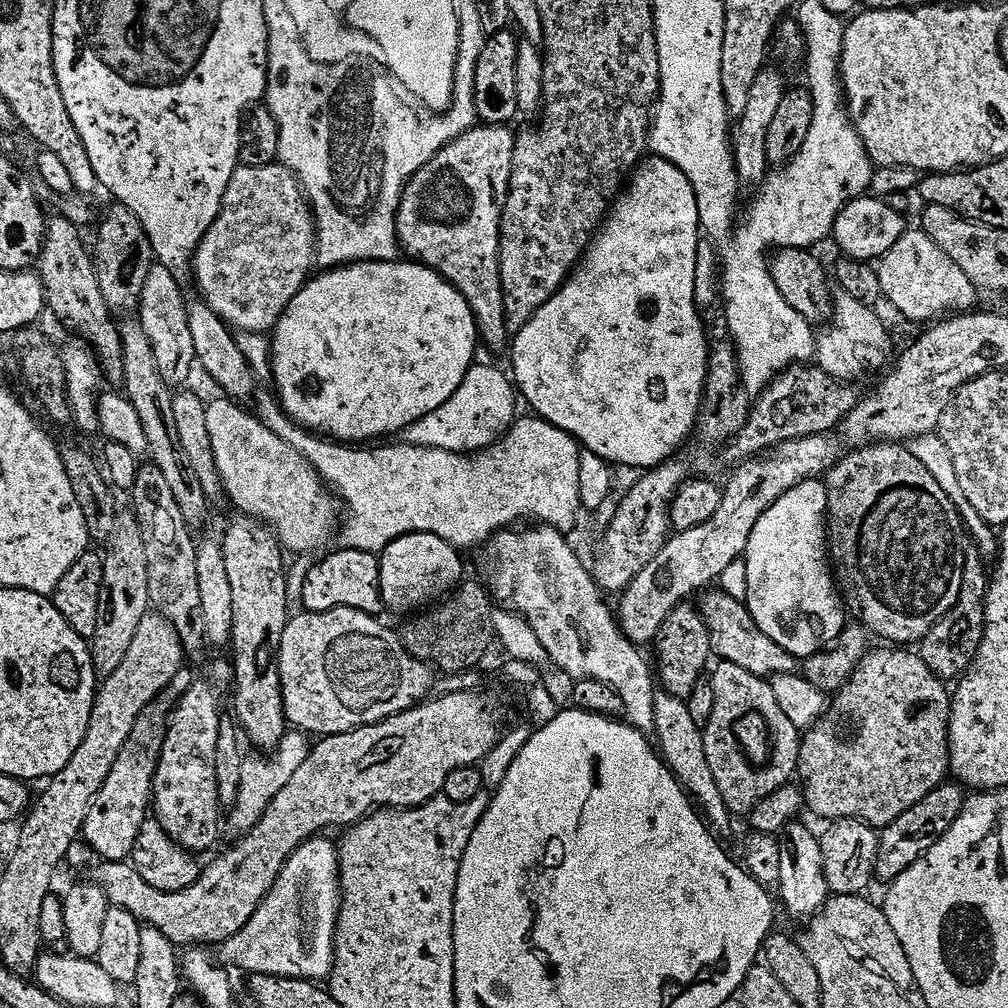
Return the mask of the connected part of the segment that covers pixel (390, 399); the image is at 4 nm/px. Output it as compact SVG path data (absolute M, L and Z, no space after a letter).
M367 260L361 264L345 264L343 268L330 268L321 271L321 276L313 275L307 284L298 290L298 294L286 306L286 310L278 318L275 328L270 333L272 374L275 380L275 393L279 397L281 407L293 423L300 424L313 434L349 446L360 446L365 442L376 442L379 436L392 438L403 433L414 422L418 422L426 414L438 410L442 402L446 402L462 386L462 378L471 370L478 348L478 329L466 298L450 282L446 282L432 268L419 262L403 262L396 260Z

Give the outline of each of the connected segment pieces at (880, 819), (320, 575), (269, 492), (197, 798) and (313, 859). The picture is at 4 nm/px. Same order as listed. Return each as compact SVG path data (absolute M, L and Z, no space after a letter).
M880 646L875 650L869 651L853 671L852 676L835 693L830 707L824 715L803 733L800 741L800 763L798 765L798 780L802 785L804 802L807 811L812 811L814 815L821 816L824 822L835 822L838 820L863 820L865 824L873 826L887 826L893 824L906 810L913 808L926 794L930 794L938 785L945 783L949 775L948 766L948 713L950 711L950 692L945 681L928 669L926 662L920 659L919 655L912 650L901 650L896 646Z
M353 548L339 550L321 564L312 564L302 590L305 612L328 612L336 607L352 607L370 616L379 617L385 611L380 593L380 557L375 552L359 552Z
M231 398L219 399L220 400L209 399L207 401L206 430L210 430L210 446L212 446L214 450L214 462L218 468L220 480L224 483L224 496L227 497L227 499L232 499L238 508L236 510L240 511L243 515L248 515L252 517L252 519L257 519L261 523L265 523L275 533L276 539L279 540L281 547L285 551L304 554L324 547L329 542L331 536L333 539L334 533L337 531L339 525L338 510L340 511L339 505L328 485L321 480L320 475L317 474L314 468L306 462L306 458L302 458L302 454L298 454L298 450L294 450L294 446L286 446L286 442L282 442L282 438L278 438L278 434L274 434L274 430L268 430L249 409L247 412L244 406L241 406L237 401Z
M224 658L224 660L216 660L208 668L208 680L197 679L191 686L190 690L186 690L186 694L180 697L175 708L170 714L170 723L166 728L166 735L164 737L164 748L160 751L160 758L156 761L156 778L152 782L152 798L151 803L154 805L154 819L164 827L164 832L168 835L174 843L180 845L181 848L193 853L200 854L203 848L212 848L216 844L216 839L220 836L220 824L222 828L222 807L219 802L218 781L215 777L215 750L218 745L219 724L222 717L220 711L220 688L224 688L233 683L234 677L232 675L231 659Z
M313 838L297 848L296 853L284 863L284 868L280 871L275 886L270 889L267 898L258 906L254 918L250 918L250 922L238 934L234 934L230 939L224 941L222 945L224 956L239 971L252 976L288 976L291 980L310 980L313 982L324 982L331 977L332 963L336 960L336 921L340 919L342 889L340 886L340 854L337 845L335 843L331 844L330 841L324 839Z

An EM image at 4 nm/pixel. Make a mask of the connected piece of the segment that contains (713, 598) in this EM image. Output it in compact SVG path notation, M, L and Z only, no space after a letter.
M712 592L701 604L698 604L699 611L704 618L704 625L708 628L708 637L712 643L712 652L720 660L734 662L734 666L742 666L755 676L771 678L774 676L793 675L798 668L797 657L791 656L774 638L766 638L762 630L754 622L754 618L748 612L747 603L735 600L724 592Z

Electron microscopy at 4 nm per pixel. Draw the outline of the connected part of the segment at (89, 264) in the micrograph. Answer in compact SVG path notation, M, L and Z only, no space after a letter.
M59 214L53 215L53 218L49 217L45 223L44 242L38 257L38 272L44 283L46 306L49 313L52 312L56 319L64 322L70 329L81 335L79 337L92 348L97 360L100 361L105 381L109 385L118 386L123 383L123 344L120 329L117 323L114 324L115 319L111 310L104 302L94 268L93 257L88 246L85 246L81 234L83 233L78 226Z

